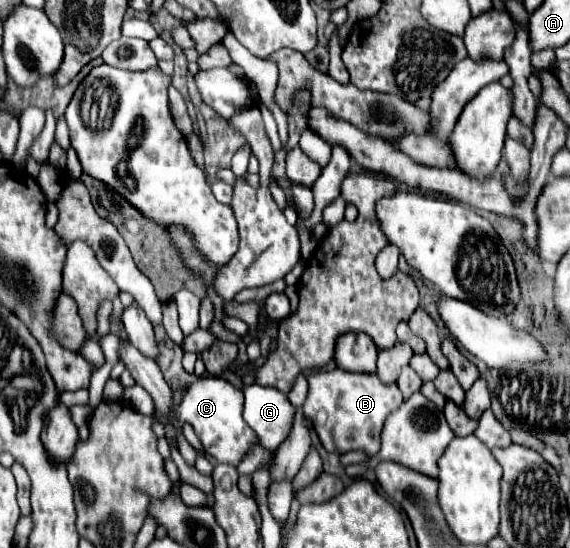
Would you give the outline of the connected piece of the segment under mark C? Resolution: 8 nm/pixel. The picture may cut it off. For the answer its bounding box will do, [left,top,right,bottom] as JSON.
[179,376,259,466]

